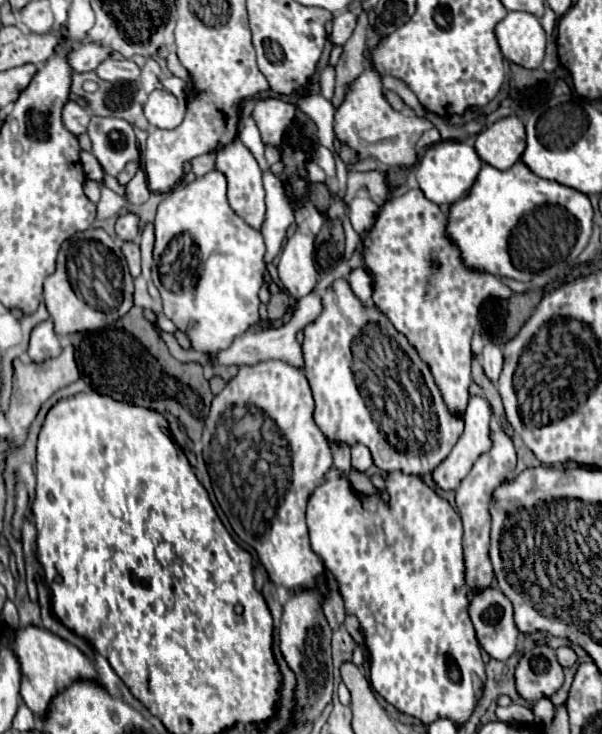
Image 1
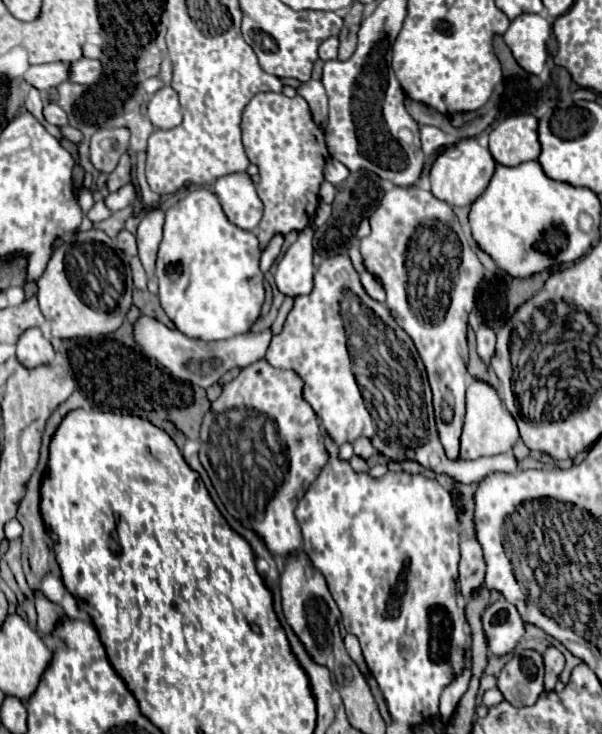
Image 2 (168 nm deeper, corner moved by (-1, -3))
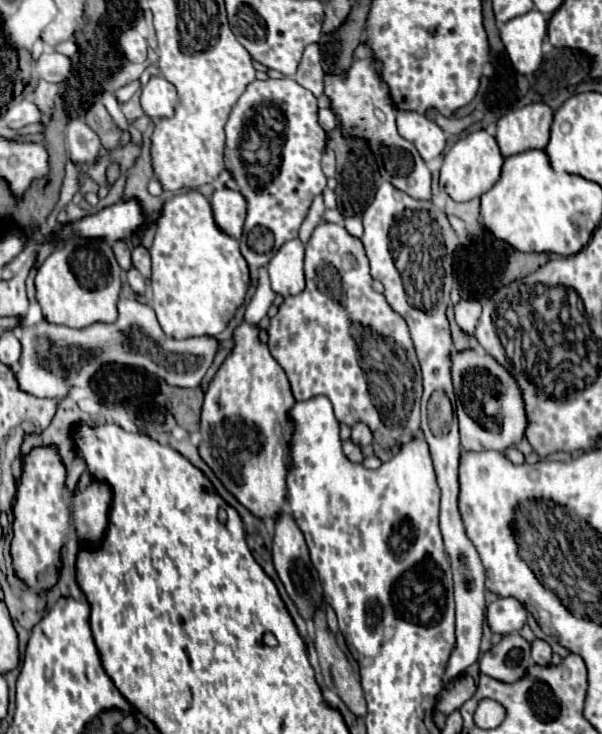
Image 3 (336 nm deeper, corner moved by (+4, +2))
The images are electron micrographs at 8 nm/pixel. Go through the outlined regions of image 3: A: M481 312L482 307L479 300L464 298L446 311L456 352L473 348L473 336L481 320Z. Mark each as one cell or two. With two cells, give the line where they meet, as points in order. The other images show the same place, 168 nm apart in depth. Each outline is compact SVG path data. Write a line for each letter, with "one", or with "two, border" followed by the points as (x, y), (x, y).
A: two, border (453, 307), (453, 316), (456, 322), (472, 337)

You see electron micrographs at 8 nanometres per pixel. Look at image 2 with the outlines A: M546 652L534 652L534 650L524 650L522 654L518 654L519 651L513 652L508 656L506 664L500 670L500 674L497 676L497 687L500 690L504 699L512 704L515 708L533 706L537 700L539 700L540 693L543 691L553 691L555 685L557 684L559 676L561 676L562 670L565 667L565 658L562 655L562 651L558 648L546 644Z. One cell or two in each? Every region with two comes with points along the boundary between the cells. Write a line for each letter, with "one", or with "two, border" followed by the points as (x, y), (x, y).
A: two, border (542, 652), (544, 668), (543, 685), (546, 689)

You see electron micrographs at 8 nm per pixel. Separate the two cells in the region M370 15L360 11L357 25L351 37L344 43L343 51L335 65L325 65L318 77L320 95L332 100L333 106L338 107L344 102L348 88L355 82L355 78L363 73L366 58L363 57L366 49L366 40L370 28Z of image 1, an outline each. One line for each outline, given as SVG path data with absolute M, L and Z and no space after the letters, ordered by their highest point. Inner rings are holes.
M360 11L355 30L351 37L348 37L348 41L344 43L342 54L335 67L336 80L332 96L332 103L335 107L344 102L349 86L355 82L355 78L359 78L368 63L363 57L363 51L366 49L366 40L370 28L369 19L370 15Z
M325 65L321 70L318 77L318 82L320 83L320 95L332 100L334 94L334 82L336 80L336 69L335 65Z

